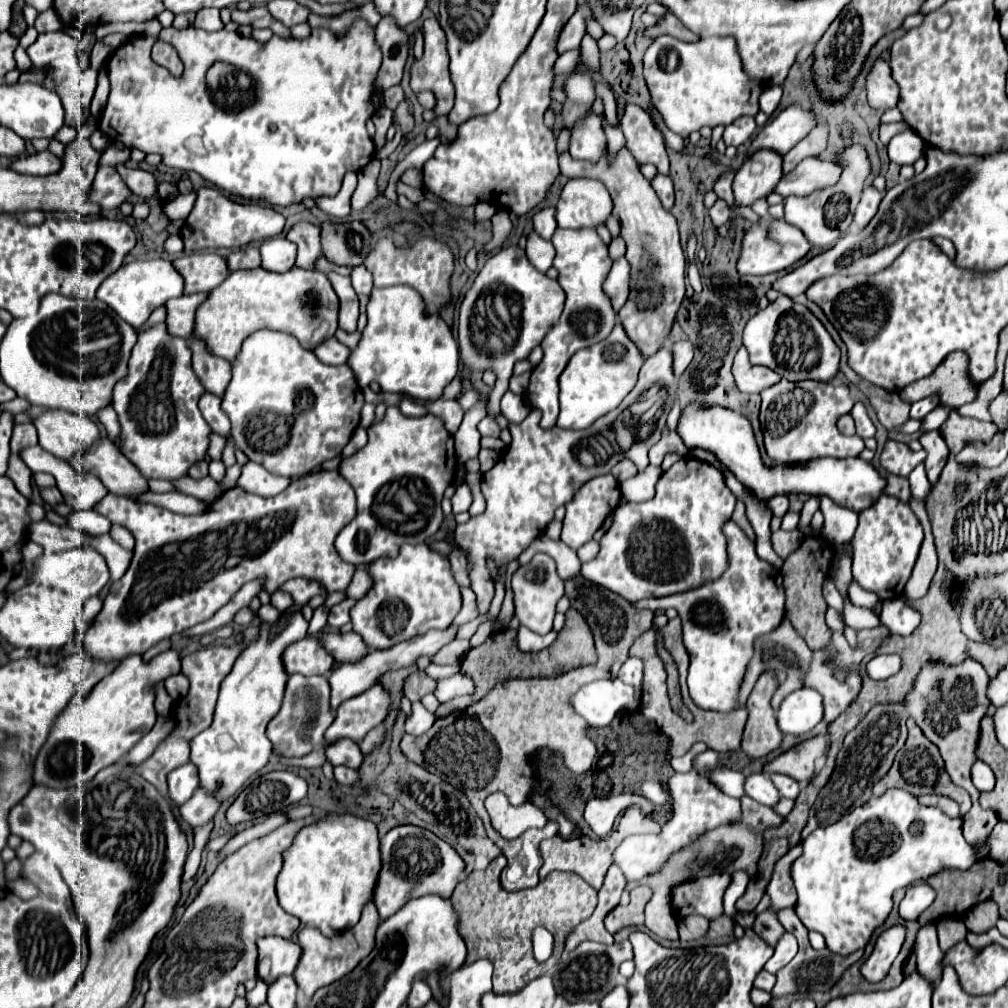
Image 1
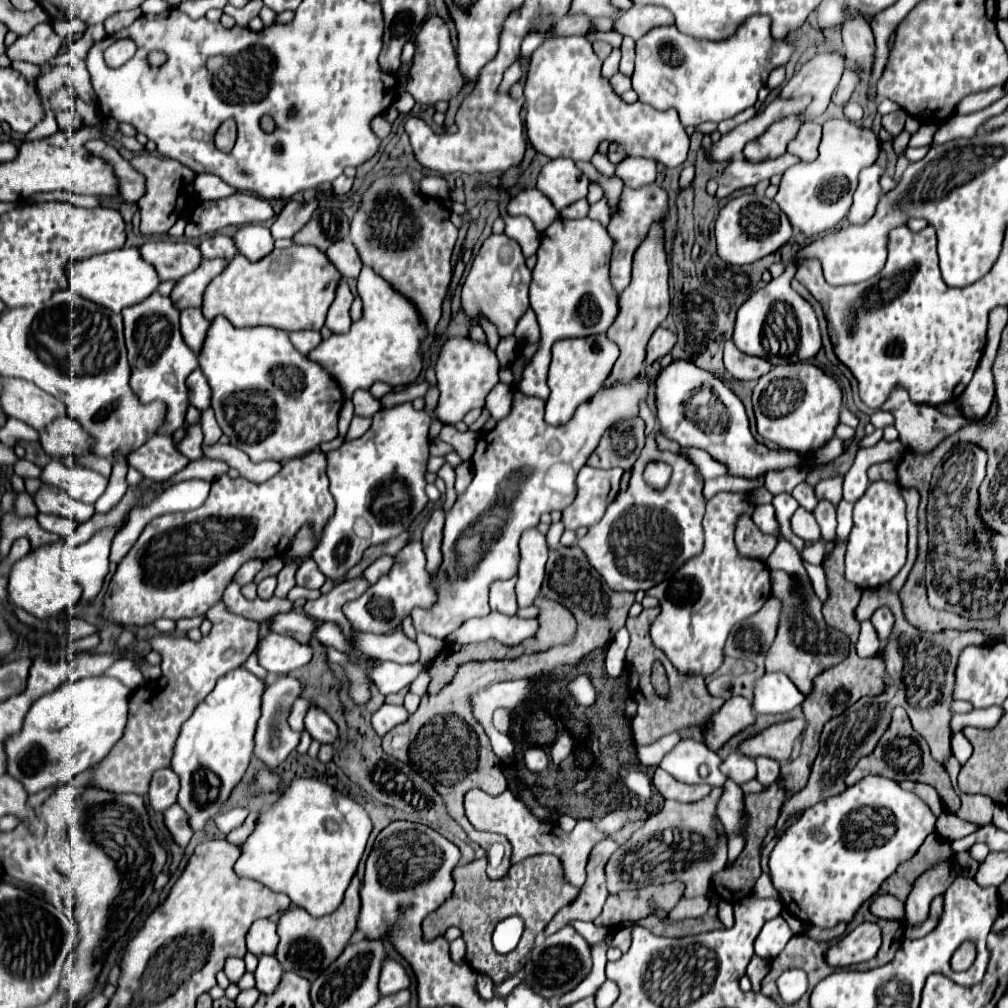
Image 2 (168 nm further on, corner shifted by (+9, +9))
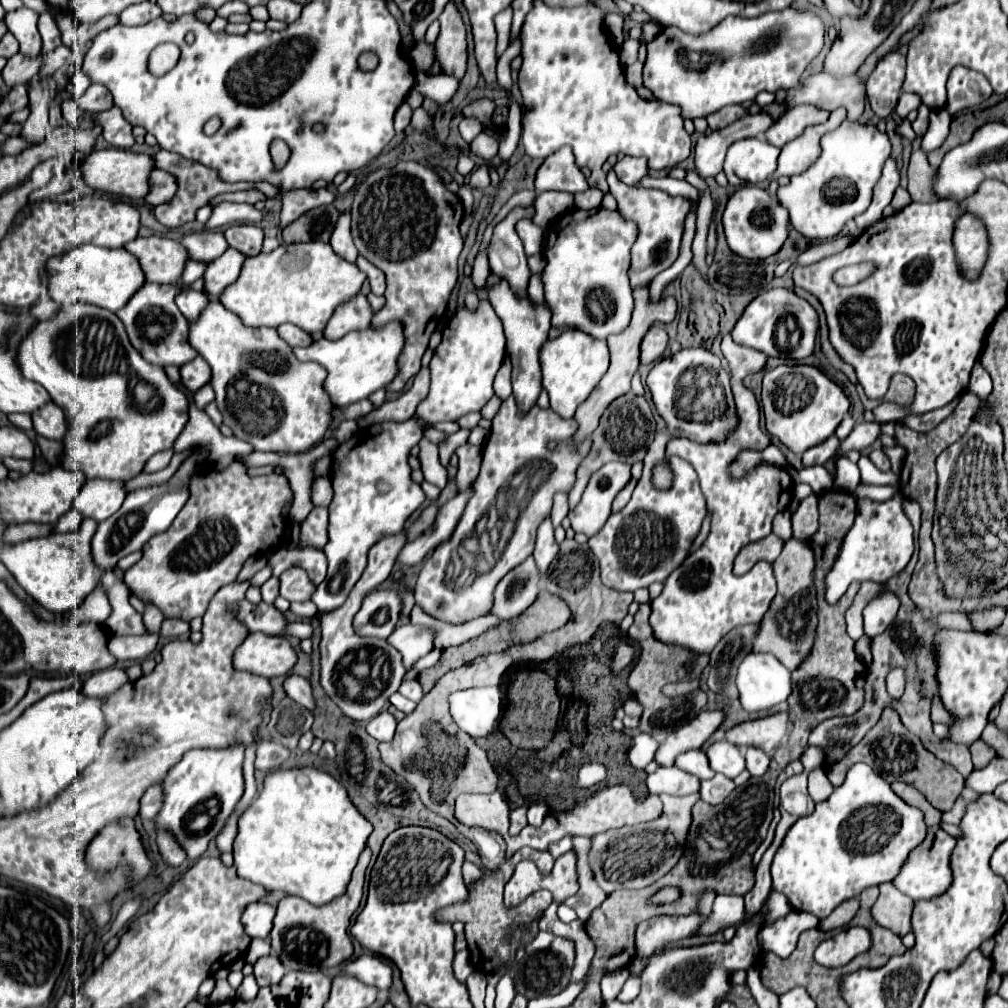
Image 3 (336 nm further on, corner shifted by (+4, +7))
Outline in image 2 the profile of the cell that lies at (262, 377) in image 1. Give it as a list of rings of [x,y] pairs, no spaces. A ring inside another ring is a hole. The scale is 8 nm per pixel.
[[[217,316],[211,320],[203,348],[199,352],[199,366],[209,380],[211,408],[215,410],[215,418],[223,434],[227,434],[231,444],[243,450],[251,460],[285,462],[299,458],[315,450],[321,442],[329,442],[337,436],[337,416],[345,400],[343,392],[327,370],[307,360],[291,346],[289,334],[285,330],[271,326],[235,328],[229,320],[225,320],[225,316]]]

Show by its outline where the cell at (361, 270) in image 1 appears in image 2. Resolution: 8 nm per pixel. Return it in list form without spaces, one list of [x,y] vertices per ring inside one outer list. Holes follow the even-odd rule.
[[[339,240],[335,242],[331,248],[327,248],[325,252],[329,256],[329,260],[335,264],[335,268],[339,268],[339,272],[349,280],[349,278],[357,278],[361,272],[361,258],[355,250],[355,246],[349,240]]]

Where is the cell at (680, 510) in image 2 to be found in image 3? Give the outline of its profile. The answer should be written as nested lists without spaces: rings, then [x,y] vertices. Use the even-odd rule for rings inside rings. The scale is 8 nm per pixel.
[[[658,432],[644,458],[642,478],[638,480],[630,502],[620,510],[612,512],[604,528],[588,540],[590,550],[600,562],[602,582],[614,590],[638,590],[648,588],[654,582],[664,582],[690,554],[692,542],[700,532],[706,516],[706,502],[698,486],[694,468],[678,458],[670,456],[670,468],[674,472],[674,484],[668,492],[660,492],[650,484],[652,466],[666,458],[666,444],[670,436]]]

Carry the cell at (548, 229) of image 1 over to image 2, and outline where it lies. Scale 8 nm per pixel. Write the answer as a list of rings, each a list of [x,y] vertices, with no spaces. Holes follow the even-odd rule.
[[[537,188],[519,190],[519,194],[509,200],[507,212],[509,216],[527,216],[537,232],[543,232],[555,218],[559,218],[559,210]]]

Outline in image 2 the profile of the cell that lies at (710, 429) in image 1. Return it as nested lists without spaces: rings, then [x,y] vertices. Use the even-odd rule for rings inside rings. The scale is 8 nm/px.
[[[675,360],[667,368],[661,368],[655,378],[655,404],[657,420],[661,424],[661,434],[669,440],[675,440],[679,446],[693,446],[707,450],[713,458],[727,464],[733,476],[757,478],[767,472],[785,470],[789,466],[807,466],[807,458],[801,452],[793,450],[769,450],[759,444],[749,432],[749,420],[745,414],[743,402],[723,384],[723,380],[711,372],[699,368],[691,360]],[[699,388],[713,390],[715,398],[709,398],[707,404],[699,404],[697,410],[687,412],[687,400]]]

